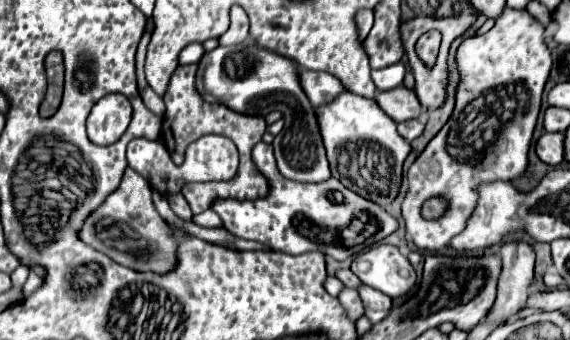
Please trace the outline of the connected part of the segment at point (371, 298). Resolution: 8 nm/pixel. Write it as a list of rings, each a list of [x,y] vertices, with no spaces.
[[[362,286],[362,288],[358,290],[358,294],[360,294],[362,304],[364,304],[364,316],[366,316],[372,324],[382,322],[382,320],[390,314],[390,310],[392,310],[392,300],[390,300],[386,294],[382,294],[382,292],[378,292],[378,290],[370,288],[370,286]]]

